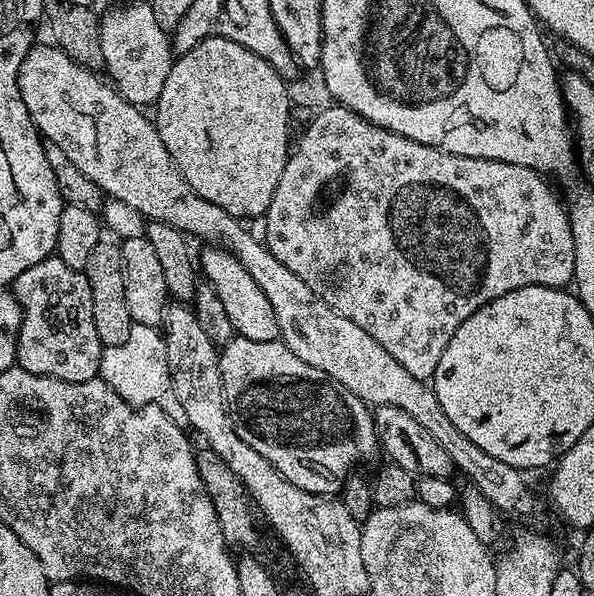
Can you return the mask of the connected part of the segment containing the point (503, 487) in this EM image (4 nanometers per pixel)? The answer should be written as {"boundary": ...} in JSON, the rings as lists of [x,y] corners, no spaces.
{"boundary":[[[34,44],[23,59],[17,76],[23,103],[27,103],[33,126],[44,140],[61,147],[67,153],[68,159],[101,188],[106,198],[127,203],[149,221],[162,221],[190,238],[198,237],[199,240],[205,241],[201,243],[212,243],[235,254],[239,263],[243,263],[243,267],[251,275],[251,279],[255,279],[255,283],[263,287],[267,300],[271,303],[271,311],[275,311],[275,323],[279,323],[280,340],[284,341],[288,349],[295,351],[295,355],[299,355],[303,363],[311,363],[315,371],[323,371],[323,375],[347,387],[347,391],[354,393],[370,407],[390,405],[407,411],[407,415],[411,415],[415,423],[427,427],[431,439],[435,439],[435,443],[439,443],[439,447],[447,451],[456,472],[458,469],[466,477],[464,480],[468,484],[483,491],[483,495],[487,495],[494,509],[502,514],[518,513],[521,517],[532,511],[533,495],[525,482],[526,474],[522,470],[511,467],[511,463],[503,463],[503,459],[487,455],[483,447],[475,447],[475,443],[471,443],[471,439],[467,439],[467,435],[463,435],[463,431],[459,431],[459,427],[455,427],[455,423],[447,419],[447,411],[443,411],[443,403],[439,403],[432,384],[411,375],[411,371],[407,371],[403,363],[395,363],[395,359],[391,359],[391,355],[387,355],[387,351],[383,351],[383,347],[379,347],[379,343],[375,343],[375,339],[371,339],[371,335],[367,335],[363,327],[358,327],[357,324],[351,323],[351,319],[327,307],[327,303],[323,303],[323,299],[319,299],[319,295],[315,295],[315,291],[311,291],[311,287],[307,287],[307,283],[303,283],[303,279],[299,279],[295,271],[290,271],[284,263],[279,263],[279,259],[275,259],[275,255],[271,255],[271,251],[265,248],[262,242],[255,240],[238,218],[223,211],[223,207],[215,207],[215,203],[207,203],[207,199],[203,199],[189,186],[187,179],[183,179],[175,159],[171,159],[167,147],[163,147],[163,139],[159,139],[156,124],[150,118],[148,121],[138,106],[132,105],[127,98],[122,97],[108,80],[100,81],[96,72],[75,63],[64,51],[58,49],[56,44],[48,44]]]}

